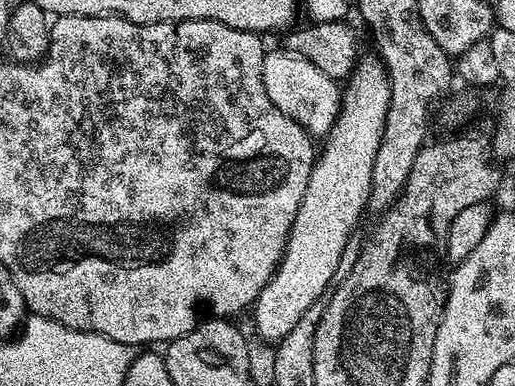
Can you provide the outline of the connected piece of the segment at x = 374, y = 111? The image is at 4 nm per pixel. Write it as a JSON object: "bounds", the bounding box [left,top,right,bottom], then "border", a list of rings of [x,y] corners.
{"bounds":[253,54,391,341],"border":[[[364,54],[355,64],[354,71],[342,88],[339,116],[331,127],[330,134],[325,137],[324,143],[327,144],[324,147],[322,144],[313,169],[309,173],[309,185],[305,185],[305,197],[301,197],[301,205],[291,226],[283,259],[271,280],[263,286],[261,293],[255,298],[253,304],[255,327],[259,330],[261,338],[272,341],[283,339],[289,333],[289,329],[293,329],[293,325],[297,325],[297,321],[305,317],[305,309],[320,302],[328,294],[337,273],[337,261],[341,261],[341,253],[345,253],[345,245],[352,242],[354,235],[351,234],[354,233],[359,218],[367,211],[373,181],[373,161],[377,161],[377,149],[381,145],[385,117],[389,113],[390,96],[391,86],[382,59],[374,54],[372,56]]]}

